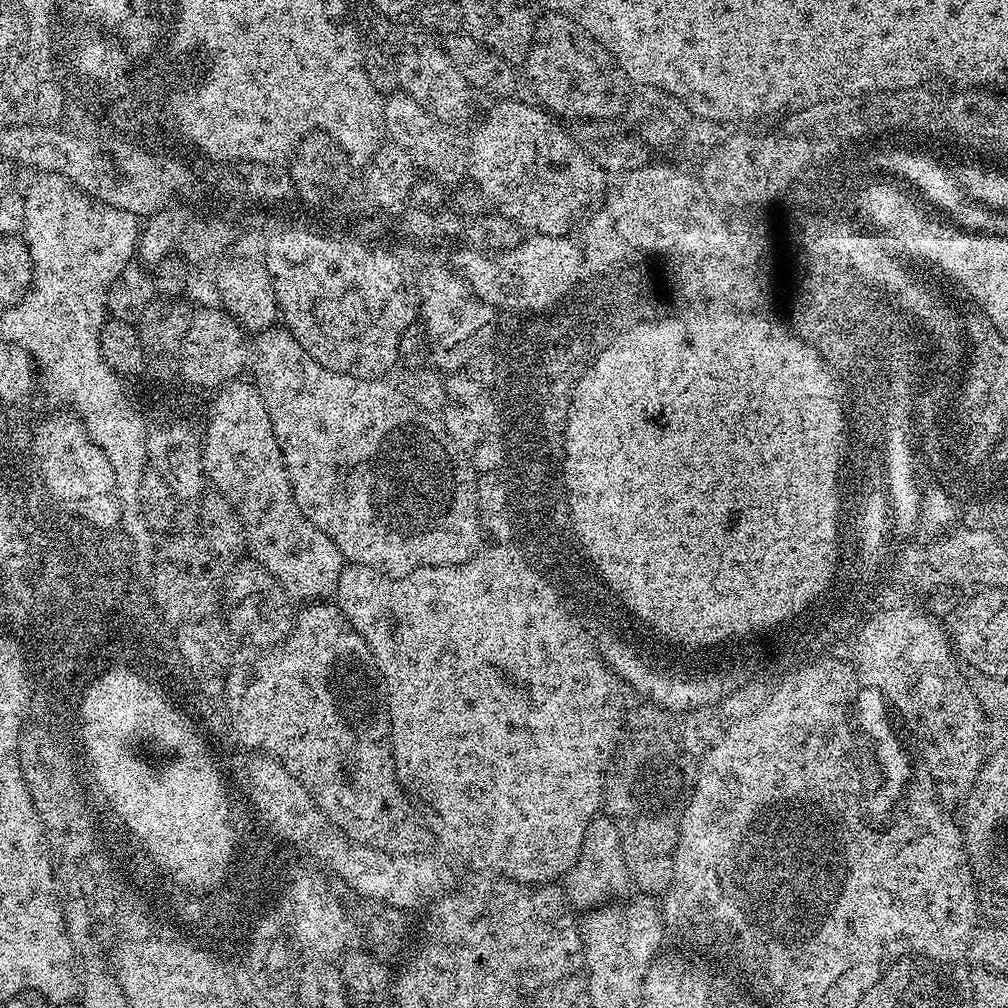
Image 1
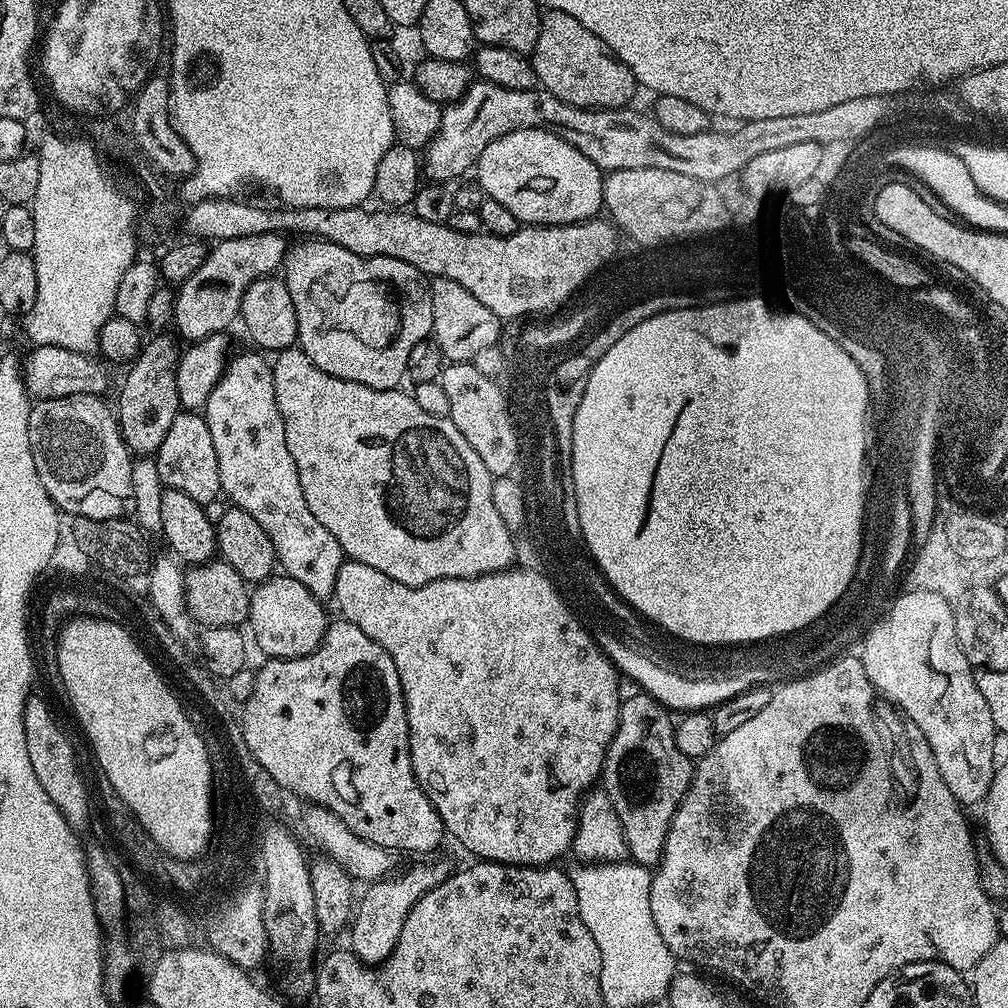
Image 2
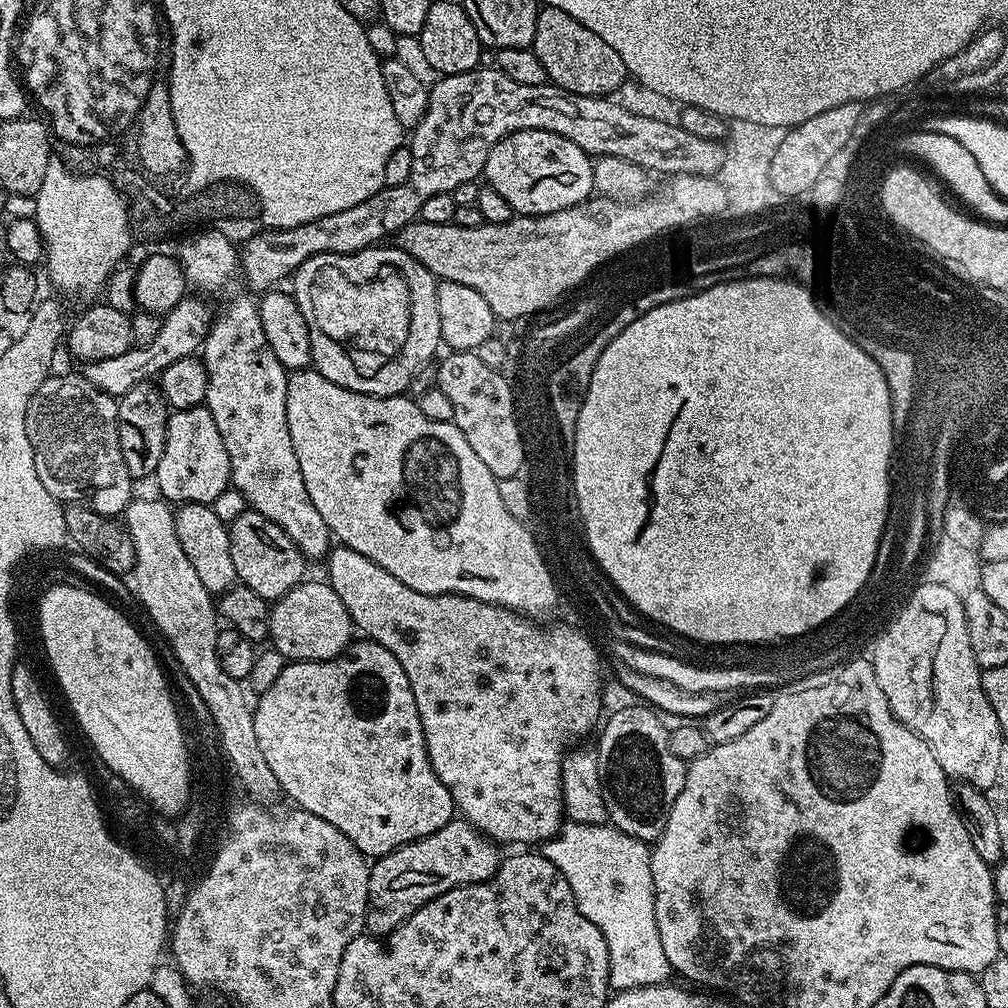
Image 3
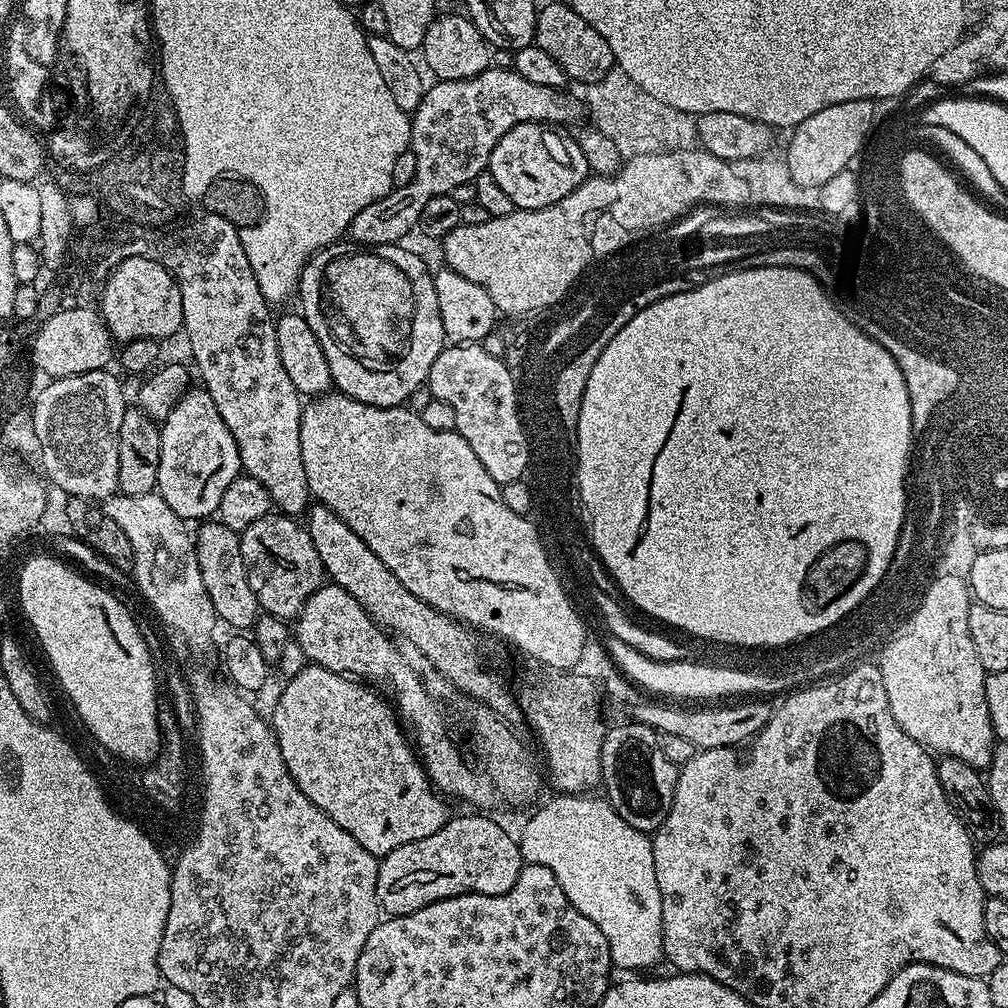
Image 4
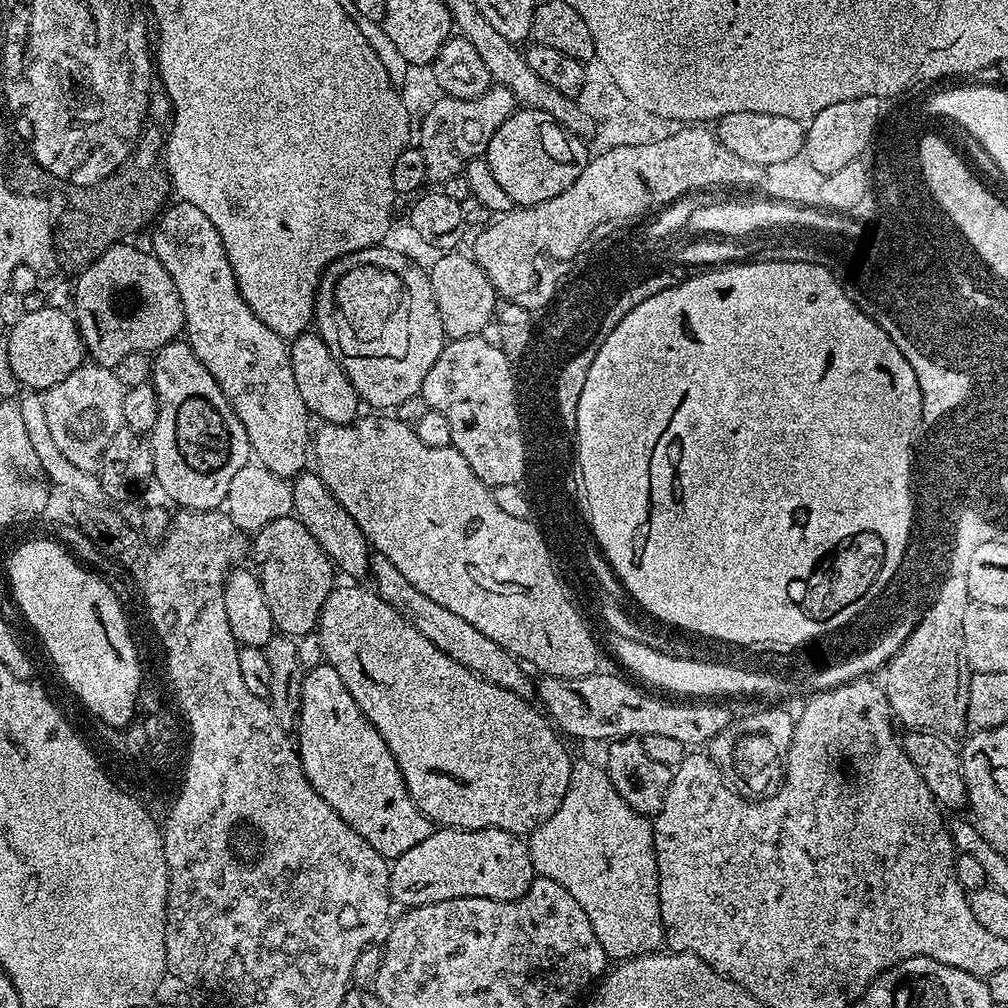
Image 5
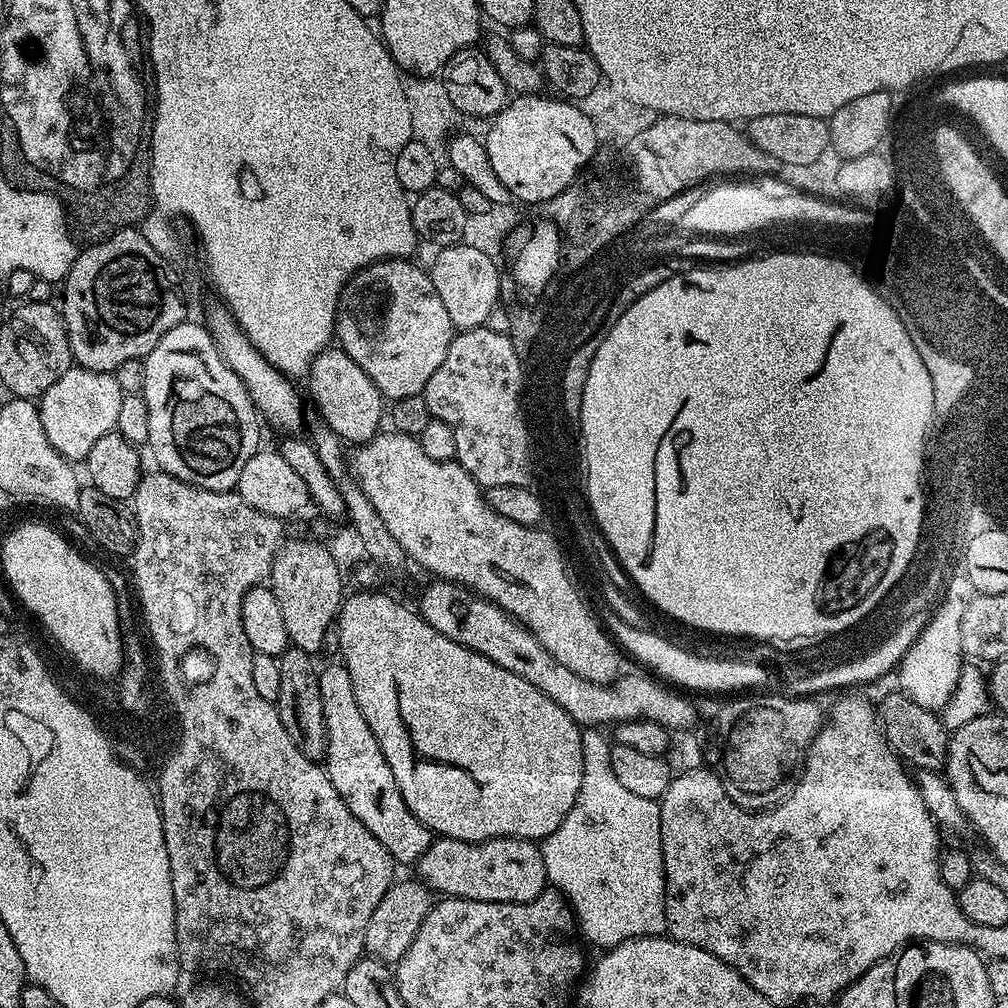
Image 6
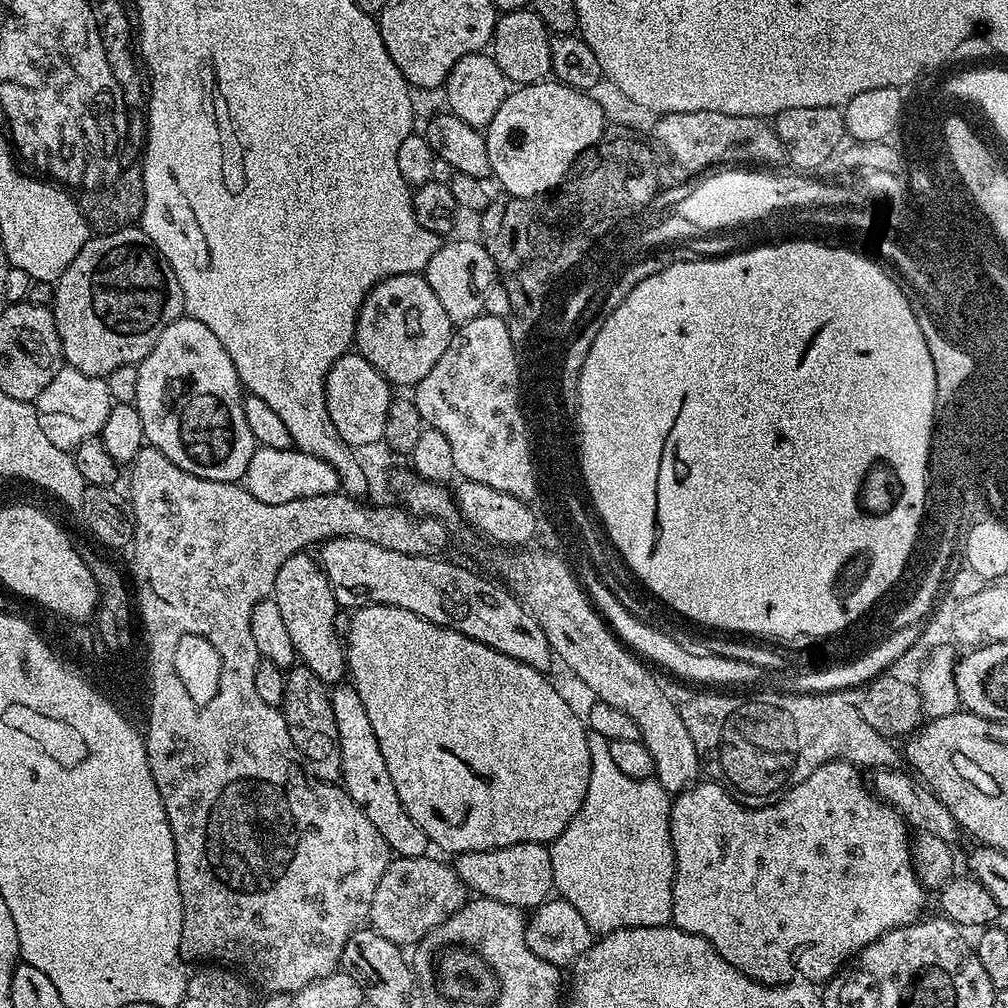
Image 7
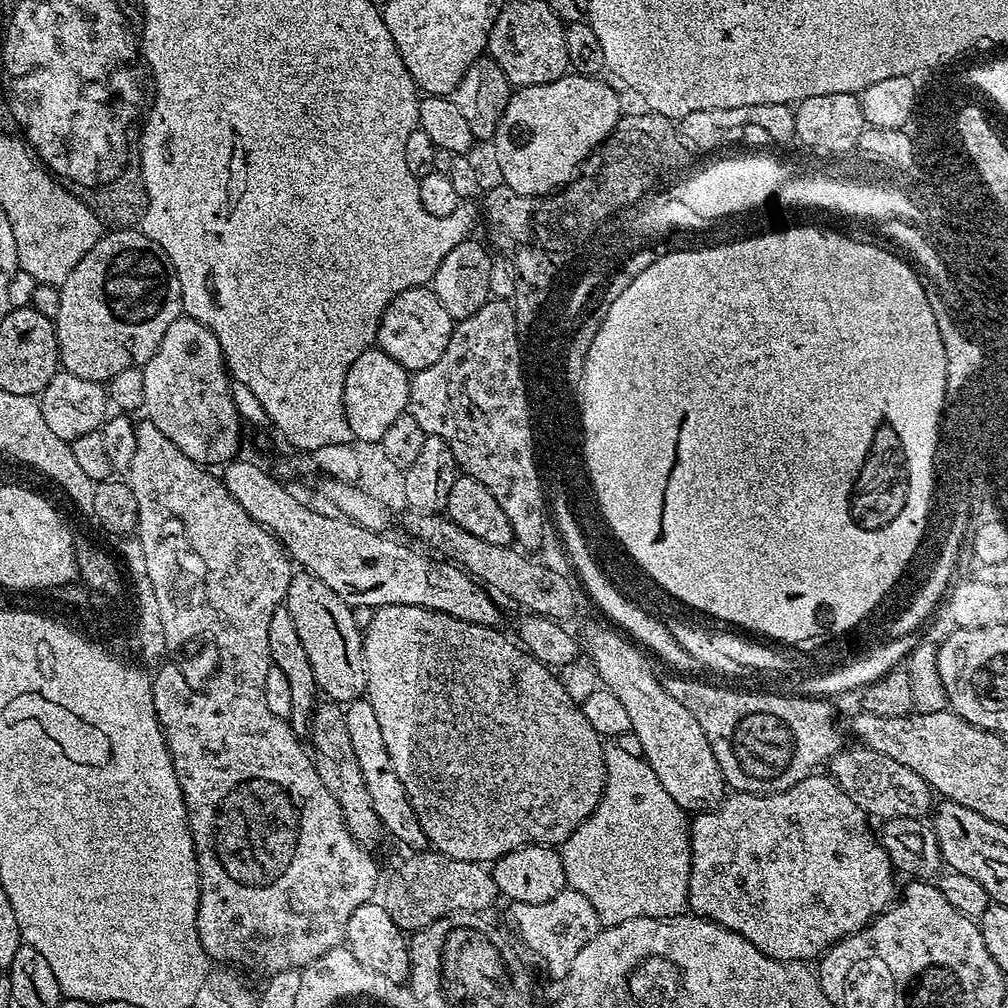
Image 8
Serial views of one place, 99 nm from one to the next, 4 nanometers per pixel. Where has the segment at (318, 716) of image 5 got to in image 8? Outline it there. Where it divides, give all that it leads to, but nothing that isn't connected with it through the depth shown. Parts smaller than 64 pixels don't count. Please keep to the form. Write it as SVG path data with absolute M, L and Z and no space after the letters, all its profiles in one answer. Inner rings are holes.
M367 698L352 701L344 708L346 731L350 734L350 743L354 746L354 755L358 767L362 770L362 782L370 794L370 802L384 823L384 831L393 836L400 844L405 844L413 853L425 851L429 847L426 834L402 790L402 782L398 782L398 774L394 774L394 765L390 763L390 754L386 754L386 741L382 738L382 729L378 726L378 717L374 714L374 706L370 706Z

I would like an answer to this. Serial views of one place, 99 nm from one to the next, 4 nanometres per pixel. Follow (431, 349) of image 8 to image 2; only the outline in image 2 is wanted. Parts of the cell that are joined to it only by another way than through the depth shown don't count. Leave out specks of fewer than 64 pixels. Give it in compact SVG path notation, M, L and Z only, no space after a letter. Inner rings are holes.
M315 238L305 239L302 244L296 244L287 249L282 265L282 279L290 290L290 298L294 298L294 314L298 318L298 330L296 338L298 346L326 374L334 374L334 378L342 378L350 382L358 382L367 388L396 388L399 380L405 379L406 361L410 358L410 350L418 346L418 342L429 339L432 336L432 290L424 273L414 270L406 262L398 262L398 258L386 258L385 256L359 256L342 246L332 244L329 240Z

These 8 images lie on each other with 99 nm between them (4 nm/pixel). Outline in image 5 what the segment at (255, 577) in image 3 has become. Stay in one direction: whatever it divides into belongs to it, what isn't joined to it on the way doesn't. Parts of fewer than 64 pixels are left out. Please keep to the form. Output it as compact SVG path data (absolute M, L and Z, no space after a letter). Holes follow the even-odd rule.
M295 515L274 518L274 522L262 526L259 532L255 533L254 540L256 540L256 560L260 563L258 579L266 594L266 602L270 606L276 632L293 638L308 636L311 632L313 635L320 622L322 606L334 587L332 559L328 557L326 550L322 550L322 546L318 546L314 534L310 534L310 530L306 530L306 526L302 526L302 522L296 519Z

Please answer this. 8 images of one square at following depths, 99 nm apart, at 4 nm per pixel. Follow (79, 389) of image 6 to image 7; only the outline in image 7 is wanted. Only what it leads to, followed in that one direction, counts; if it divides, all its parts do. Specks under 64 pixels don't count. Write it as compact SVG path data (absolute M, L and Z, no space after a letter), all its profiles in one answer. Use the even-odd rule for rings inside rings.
M65 366L58 374L54 374L54 378L50 378L50 386L46 386L42 394L38 394L34 405L39 425L46 437L50 438L55 446L75 450L83 440L91 440L100 433L113 403L107 379L87 376Z

